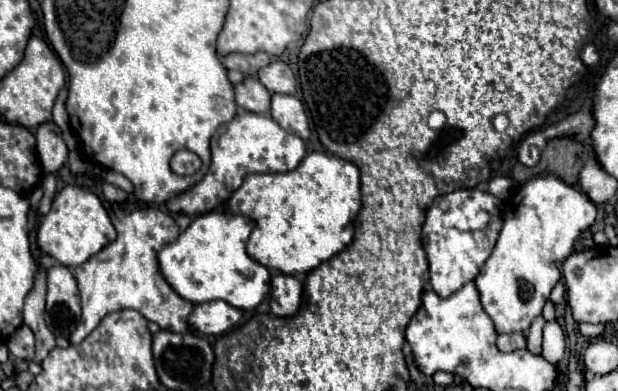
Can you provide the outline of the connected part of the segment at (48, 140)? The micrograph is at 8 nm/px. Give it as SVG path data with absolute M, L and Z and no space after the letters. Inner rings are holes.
M45 122L37 128L37 156L43 172L59 172L67 162L67 146L61 138L61 130L53 122Z

